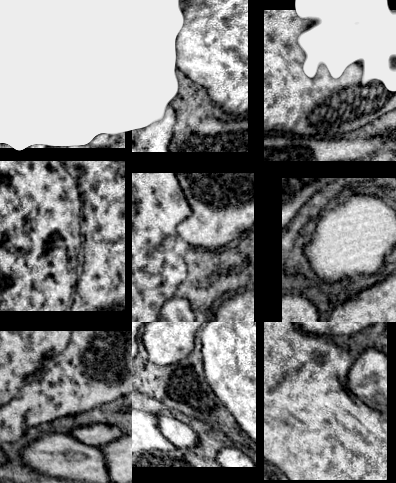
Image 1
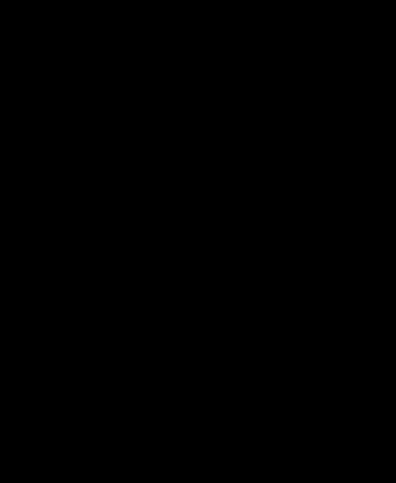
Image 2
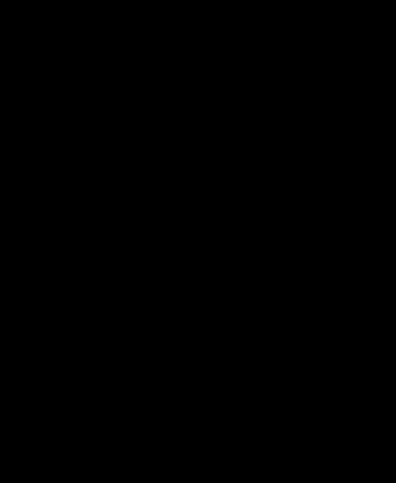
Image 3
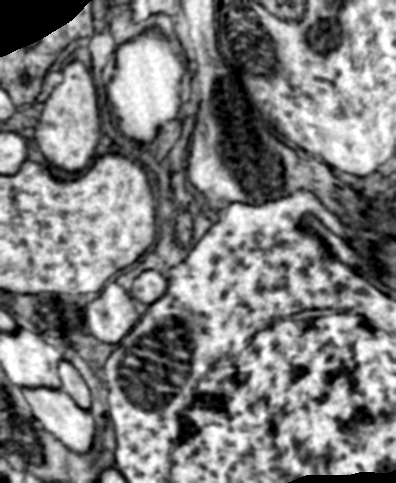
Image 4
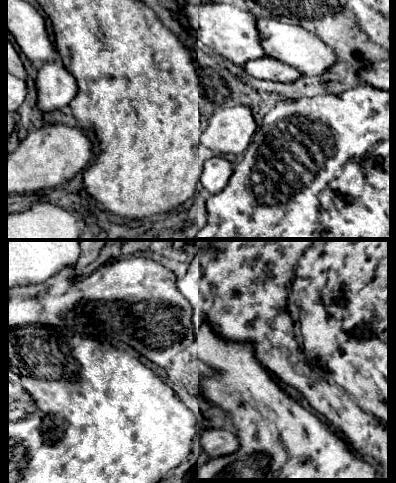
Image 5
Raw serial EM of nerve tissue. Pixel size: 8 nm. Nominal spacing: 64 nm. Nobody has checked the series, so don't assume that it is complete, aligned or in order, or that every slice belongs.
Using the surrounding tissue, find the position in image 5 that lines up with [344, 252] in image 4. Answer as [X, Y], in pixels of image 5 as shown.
[246, 371]

